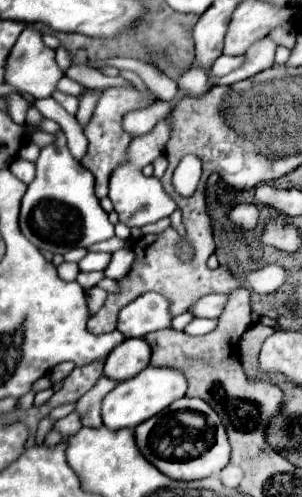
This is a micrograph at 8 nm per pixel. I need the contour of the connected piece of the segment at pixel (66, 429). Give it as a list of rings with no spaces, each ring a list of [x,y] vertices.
[[[74,410],[72,414],[68,414],[68,416],[64,416],[62,420],[58,420],[54,428],[56,428],[56,430],[60,430],[60,434],[62,434],[64,438],[68,438],[68,436],[76,434],[76,432],[82,428],[82,422],[80,422],[80,418],[78,418],[78,412]]]

